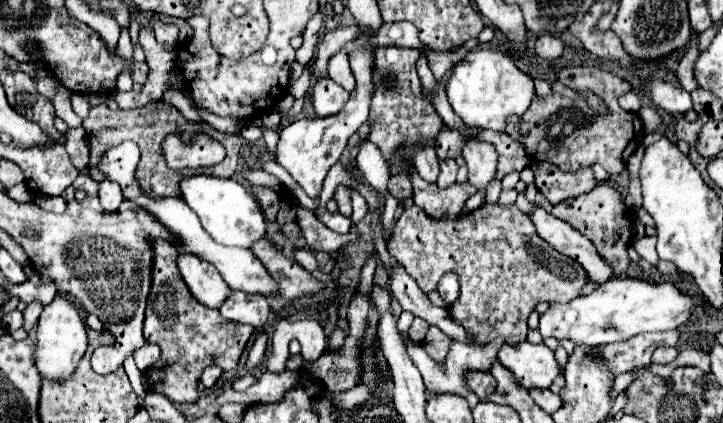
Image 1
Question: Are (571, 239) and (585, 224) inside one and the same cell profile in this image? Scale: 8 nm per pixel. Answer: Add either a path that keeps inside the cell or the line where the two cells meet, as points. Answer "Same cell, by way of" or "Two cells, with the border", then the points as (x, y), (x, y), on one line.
Two cells, with the border (552, 213), (556, 218), (564, 220), (565, 223), (578, 230), (580, 234), (589, 238), (599, 252), (600, 258), (605, 262)

